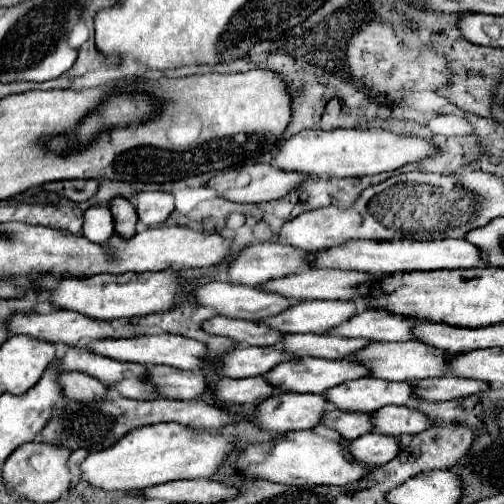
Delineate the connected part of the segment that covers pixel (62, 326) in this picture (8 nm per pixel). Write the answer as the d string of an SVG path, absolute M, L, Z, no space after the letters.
M54 311L50 315L40 315L40 313L16 313L10 321L8 321L8 329L14 335L30 335L30 337L38 337L50 343L66 343L66 345L76 345L76 341L82 339L124 339L124 337L136 337L140 335L138 325L130 323L130 321L122 321L120 327L112 327L110 323L104 321L96 321L90 317L84 317L82 313L76 311Z

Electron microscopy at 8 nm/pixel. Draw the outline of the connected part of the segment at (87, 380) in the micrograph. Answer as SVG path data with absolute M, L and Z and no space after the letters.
M64 373L60 383L64 395L72 401L102 401L108 397L108 389L98 379L84 373Z

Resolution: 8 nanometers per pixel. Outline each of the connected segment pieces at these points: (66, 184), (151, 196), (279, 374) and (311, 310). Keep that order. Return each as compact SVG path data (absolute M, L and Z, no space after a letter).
M80 179L80 181L56 181L44 185L44 189L54 193L64 193L70 201L86 201L90 199L100 187L100 181L96 179Z
M138 193L138 219L144 227L162 225L174 211L174 195L170 193Z
M304 357L298 361L284 361L272 369L266 379L282 387L284 391L296 391L296 393L324 393L326 389L332 389L336 385L342 385L344 381L356 379L356 377L368 377L370 369L356 361L328 361L328 359L316 359L316 357Z
M300 301L290 309L264 319L264 323L282 333L324 335L356 313L358 307L354 301Z

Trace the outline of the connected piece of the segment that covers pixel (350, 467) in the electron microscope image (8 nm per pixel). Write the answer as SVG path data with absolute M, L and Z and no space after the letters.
M318 425L308 431L290 431L272 439L270 443L248 445L244 453L238 457L236 467L254 479L266 479L284 485L346 485L352 481L360 481L374 467L356 461L352 453L348 453L348 443L340 433L332 433L332 429L324 429Z

